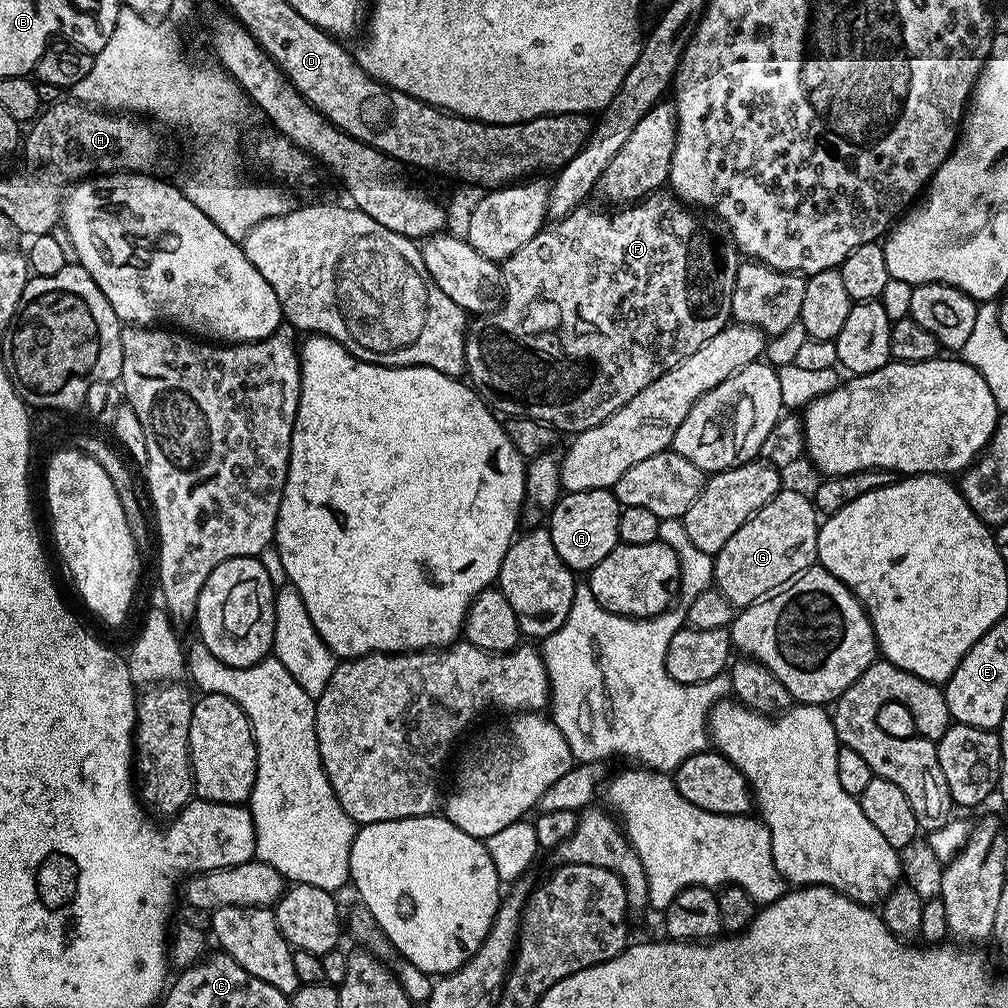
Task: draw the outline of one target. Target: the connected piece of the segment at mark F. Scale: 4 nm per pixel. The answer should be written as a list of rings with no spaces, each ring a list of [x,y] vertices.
[[[671,191],[651,192],[631,206],[608,210],[612,212],[599,212],[596,208],[588,207],[575,208],[570,214],[566,214],[566,218],[542,227],[538,235],[526,242],[526,246],[522,246],[513,256],[503,261],[502,299],[496,311],[489,312],[486,316],[475,317],[464,334],[464,366],[471,387],[475,388],[489,405],[494,406],[497,413],[505,412],[505,417],[508,418],[534,418],[555,428],[560,434],[585,432],[598,426],[601,420],[610,418],[610,414],[626,406],[626,402],[634,398],[635,394],[650,386],[654,378],[662,378],[666,370],[674,370],[678,362],[690,358],[694,350],[702,350],[702,346],[706,346],[706,342],[710,342],[714,334],[728,327],[732,315],[730,294],[734,294],[736,268],[742,263],[742,257],[736,251],[736,244],[732,240],[732,232],[728,225],[712,214],[695,216],[692,213],[695,211],[677,200]]]

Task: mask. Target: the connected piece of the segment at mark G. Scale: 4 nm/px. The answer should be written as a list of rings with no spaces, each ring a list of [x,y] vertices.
[[[788,486],[781,487],[778,494],[774,494],[774,498],[770,498],[770,502],[766,502],[766,506],[762,506],[762,510],[758,510],[758,514],[754,514],[742,526],[738,526],[738,530],[726,542],[726,546],[722,546],[722,550],[718,550],[712,561],[712,578],[716,591],[721,592],[724,597],[732,603],[733,609],[739,610],[748,608],[751,604],[755,604],[758,600],[763,600],[765,596],[771,596],[773,592],[780,591],[786,584],[792,583],[797,576],[800,576],[807,568],[813,567],[817,563],[816,547],[818,546],[818,534],[820,533],[821,521],[818,519],[816,505],[813,504],[811,495],[803,496],[800,492],[795,492],[794,489]]]

